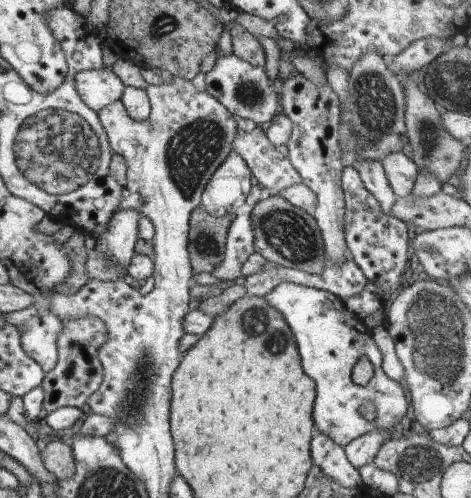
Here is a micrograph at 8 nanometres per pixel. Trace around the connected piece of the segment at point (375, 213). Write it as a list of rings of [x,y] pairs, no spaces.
[[[354,166],[343,167],[341,183],[345,192],[345,235],[349,251],[357,267],[370,283],[383,287],[387,297],[400,291],[402,274],[411,265],[406,257],[410,244],[407,224],[392,215],[382,212],[376,197],[364,186],[359,172]]]

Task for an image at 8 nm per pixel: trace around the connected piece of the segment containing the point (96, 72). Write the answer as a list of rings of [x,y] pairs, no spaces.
[[[86,69],[75,76],[75,87],[80,98],[99,113],[104,107],[121,100],[125,84],[112,69]]]

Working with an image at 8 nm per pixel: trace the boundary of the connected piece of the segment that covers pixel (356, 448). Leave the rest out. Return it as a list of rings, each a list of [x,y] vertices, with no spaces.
[[[378,428],[375,431],[355,438],[352,442],[343,446],[348,460],[357,469],[365,464],[372,463],[383,442],[392,434]]]

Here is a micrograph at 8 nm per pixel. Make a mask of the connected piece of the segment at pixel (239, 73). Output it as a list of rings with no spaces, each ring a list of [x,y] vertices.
[[[232,54],[217,57],[216,64],[205,75],[207,93],[214,99],[219,100],[234,118],[239,116],[250,118],[258,127],[268,127],[271,124],[271,120],[276,115],[276,108],[278,108],[278,97],[264,68],[253,66],[253,64],[240,60]]]

